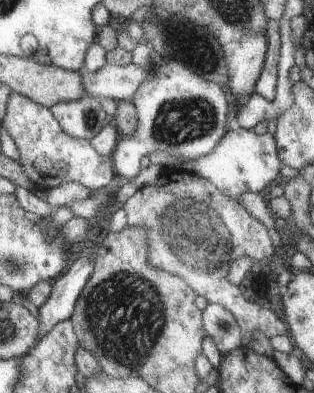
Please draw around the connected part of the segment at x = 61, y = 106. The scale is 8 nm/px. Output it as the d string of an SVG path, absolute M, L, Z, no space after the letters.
M88 95L77 101L62 101L50 108L63 129L72 137L90 140L96 136L104 124L106 114L100 99Z

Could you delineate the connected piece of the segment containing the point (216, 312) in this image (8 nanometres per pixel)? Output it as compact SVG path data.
M208 303L203 313L207 333L222 355L242 346L241 328L228 309L218 303Z

